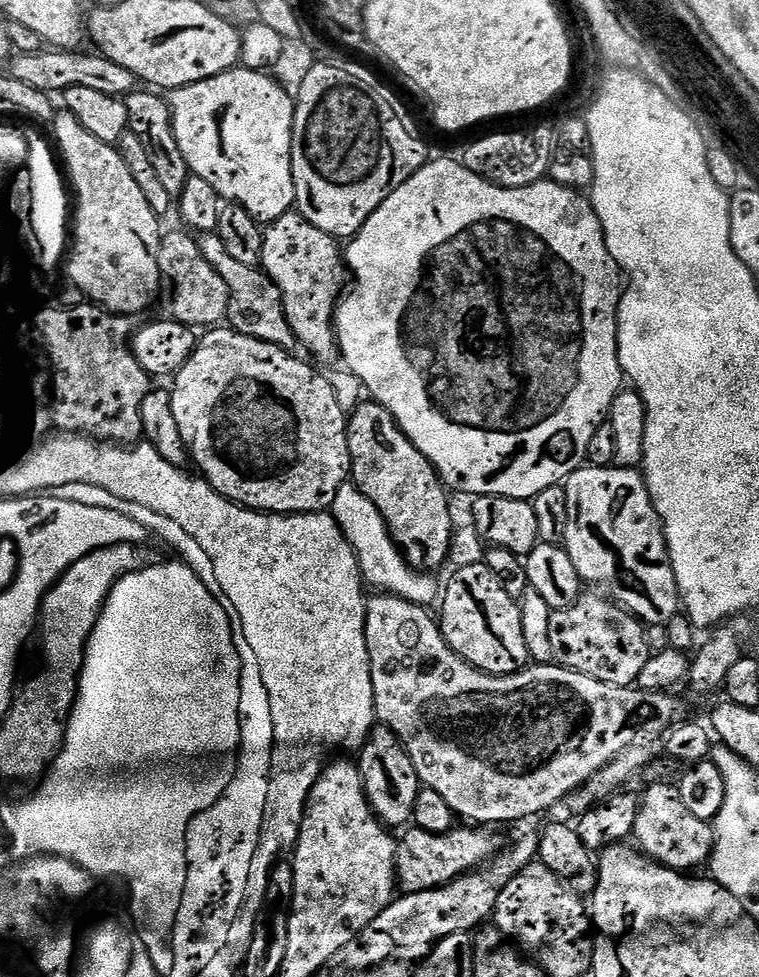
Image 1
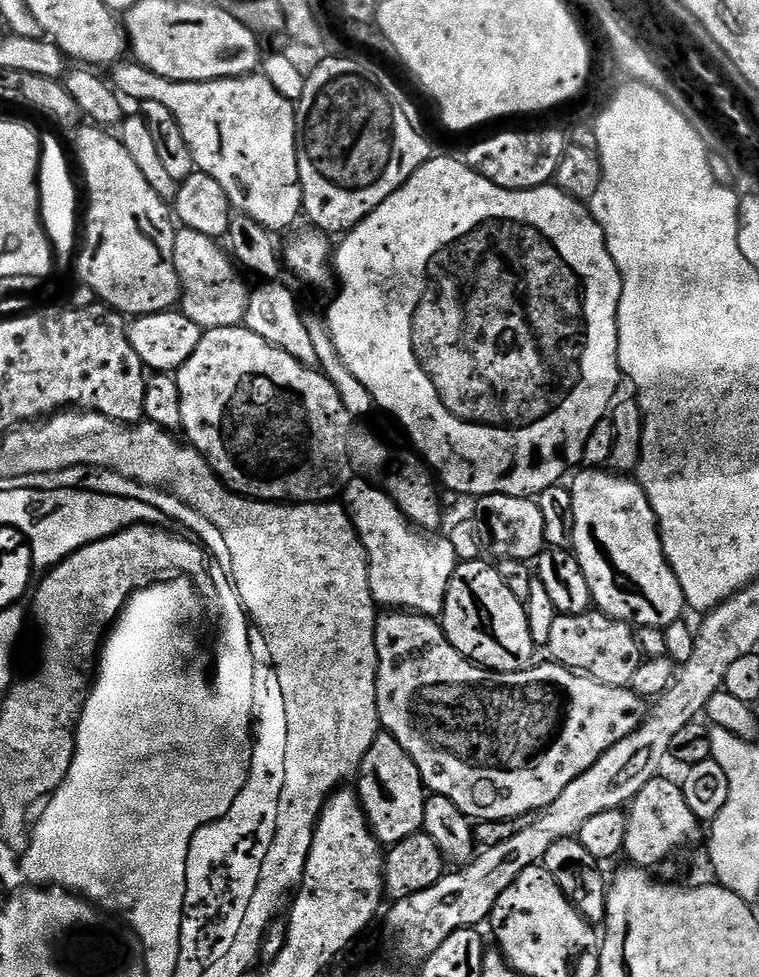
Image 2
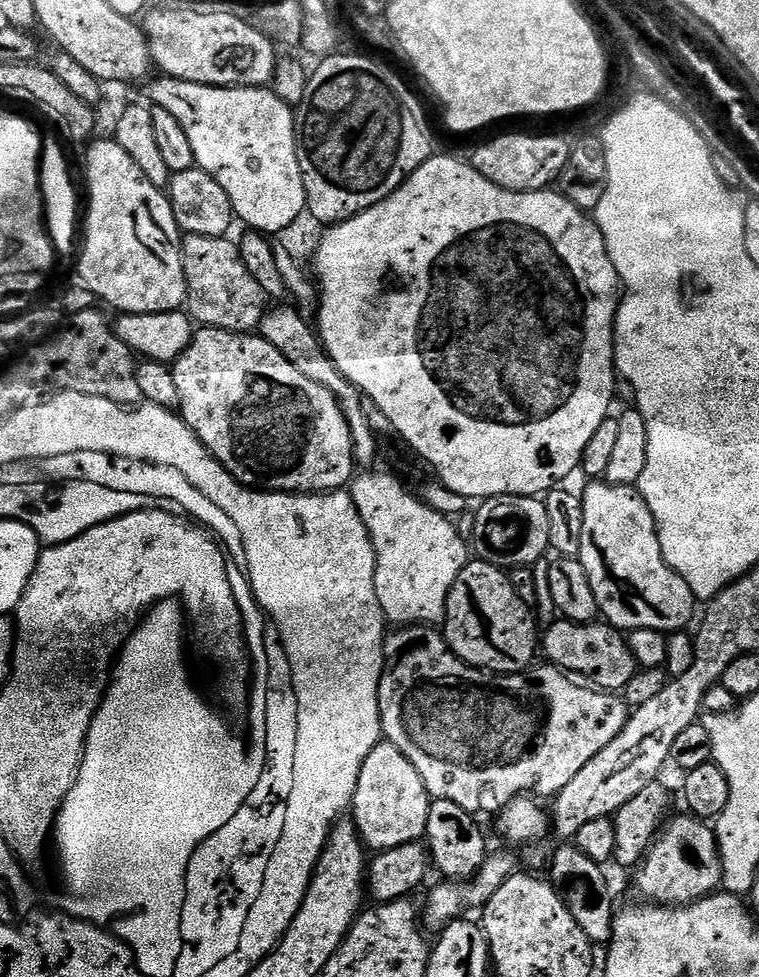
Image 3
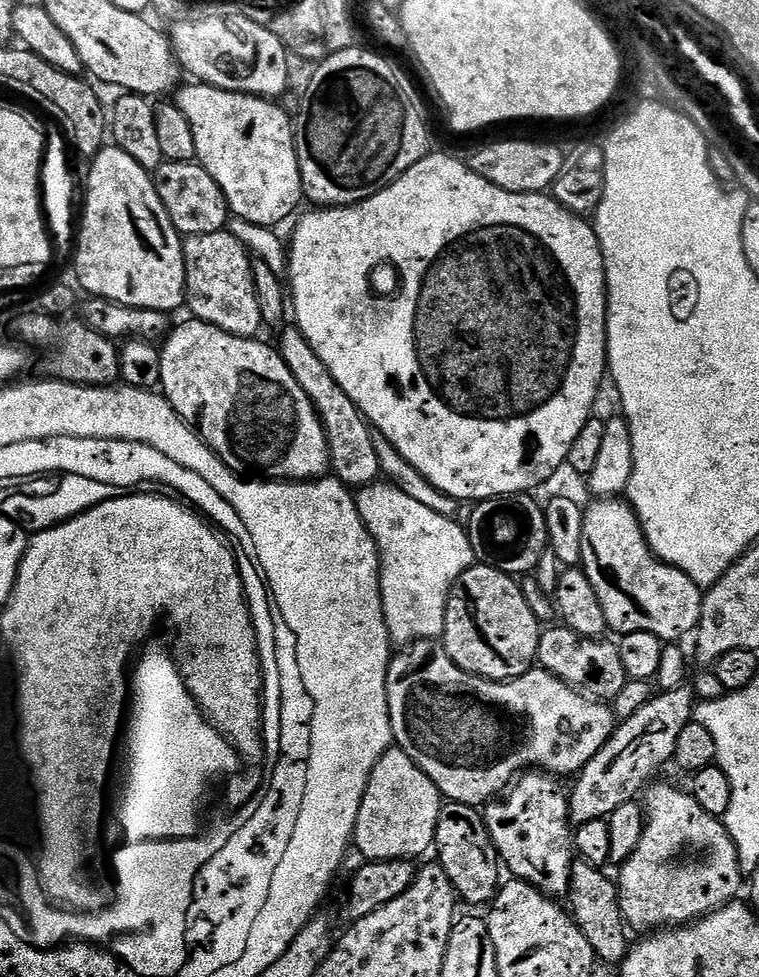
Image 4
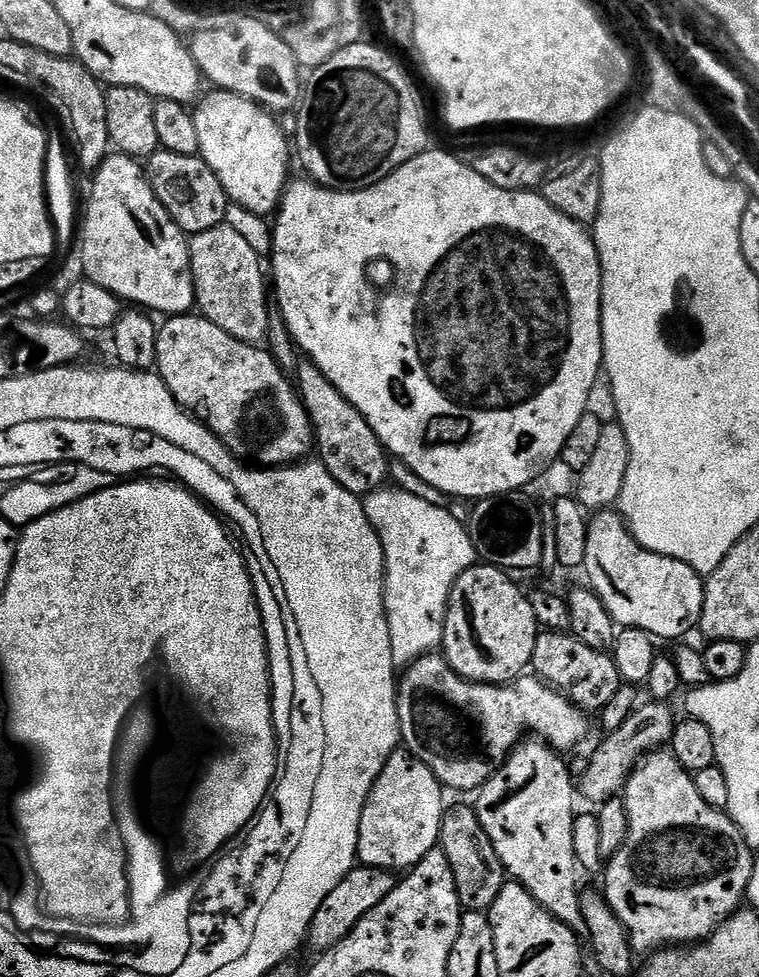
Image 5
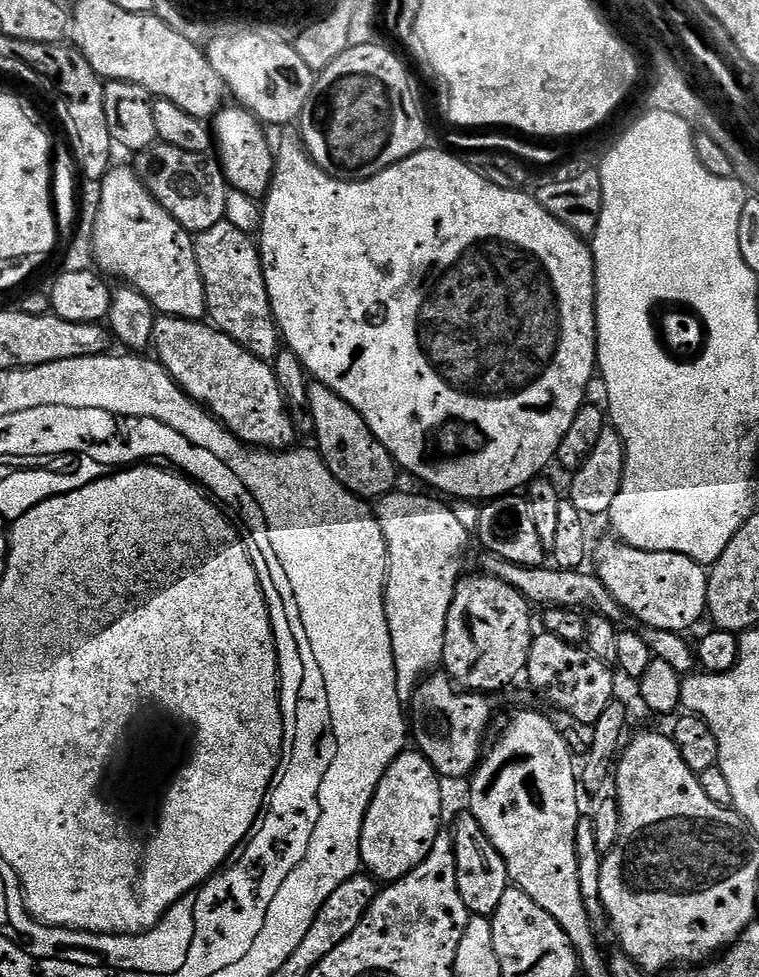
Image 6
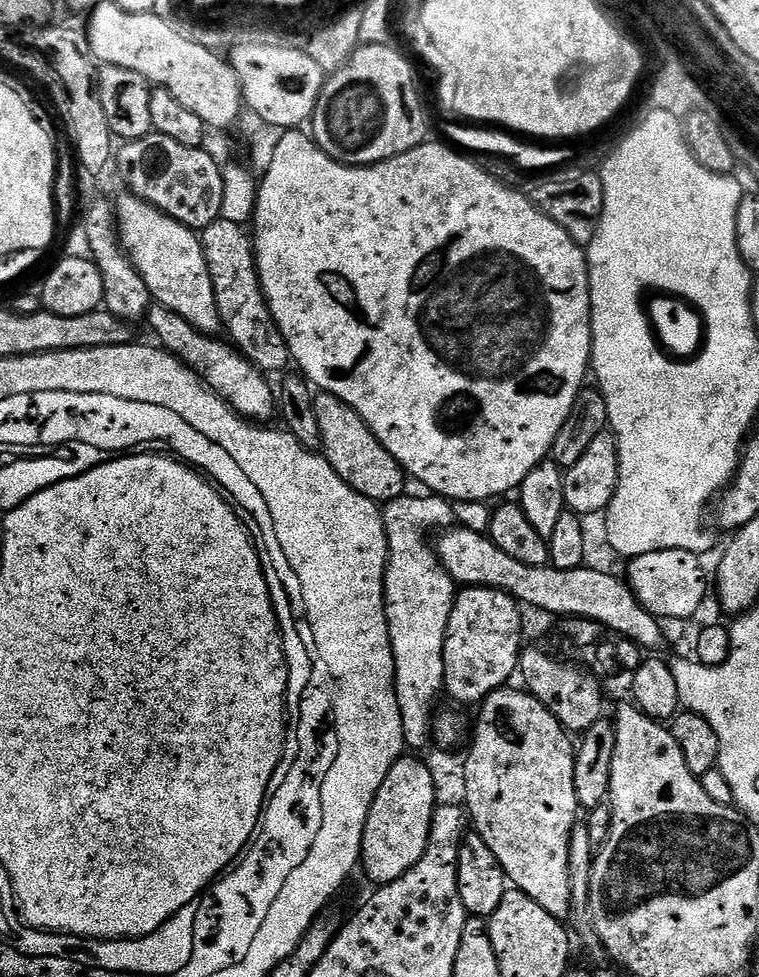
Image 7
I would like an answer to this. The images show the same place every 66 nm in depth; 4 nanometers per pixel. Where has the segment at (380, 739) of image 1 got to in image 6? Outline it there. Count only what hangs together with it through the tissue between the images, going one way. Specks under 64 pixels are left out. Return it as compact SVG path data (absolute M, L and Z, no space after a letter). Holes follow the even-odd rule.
M419 750L402 751L394 762L390 762L390 770L386 770L382 782L378 782L378 790L374 790L374 798L366 810L360 835L360 863L377 881L400 880L418 867L426 854L430 854L436 837L442 832L440 815L444 812L444 792L440 789L440 783L440 773Z

